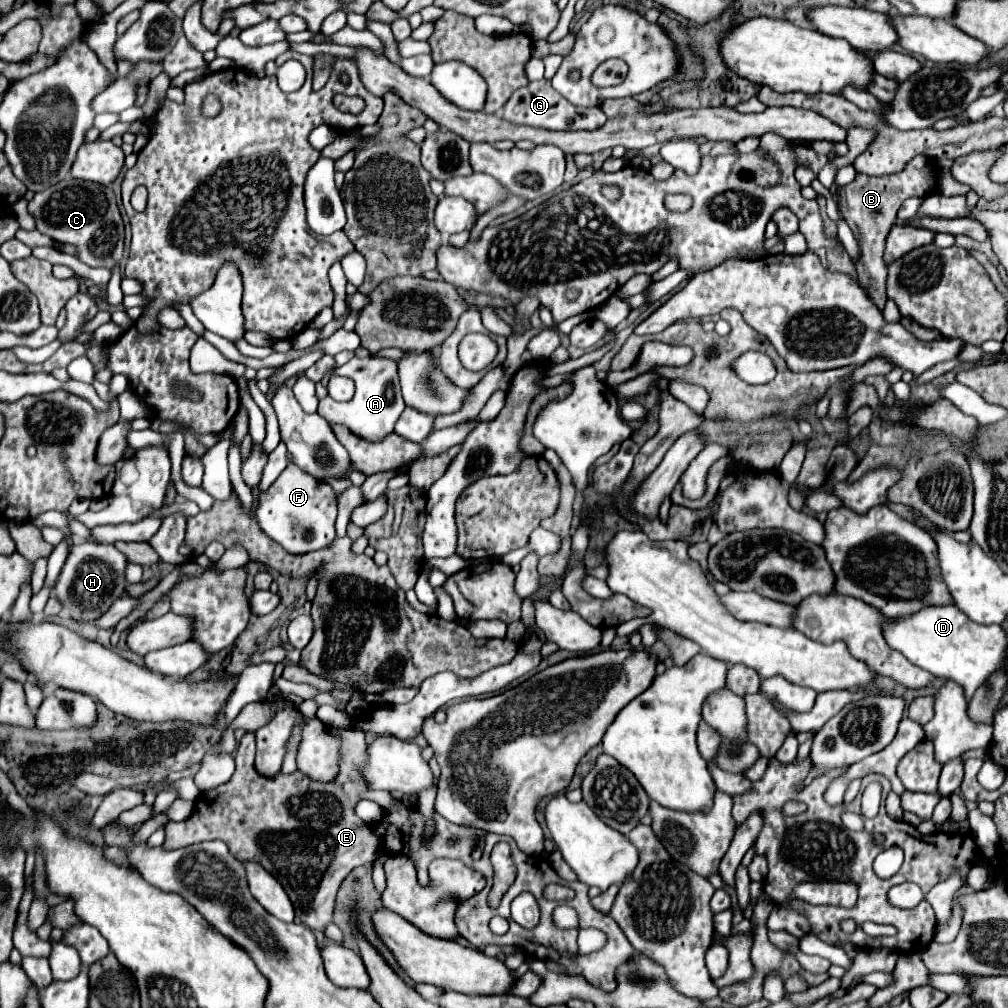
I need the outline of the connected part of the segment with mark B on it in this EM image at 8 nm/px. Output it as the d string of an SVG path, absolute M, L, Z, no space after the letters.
M916 156L916 160L912 160L912 164L908 164L908 168L904 168L904 172L892 174L892 176L880 176L880 178L858 174L852 184L838 188L840 214L844 216L846 224L852 228L852 232L858 238L858 244L862 248L862 260L858 262L858 268L856 268L860 282L864 288L870 290L870 296L880 310L886 304L886 298L884 298L886 264L882 258L886 236L888 236L892 224L896 222L896 214L898 214L902 202L912 196L926 196L928 192L934 192L936 184L938 184L938 172L934 170L934 164L926 156Z

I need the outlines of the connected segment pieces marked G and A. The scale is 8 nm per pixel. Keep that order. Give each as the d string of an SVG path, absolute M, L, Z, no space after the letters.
M546 78L518 88L510 96L510 100L504 104L502 118L512 120L514 124L526 124L526 126L538 126L538 128L556 128L556 130L596 130L596 128L604 126L604 122L606 122L606 114L600 108L580 108L580 106L570 104L560 92L556 92L552 88L550 80L546 80Z
M352 358L348 364L335 369L335 374L348 376L356 382L356 394L350 402L338 402L330 396L319 401L318 414L324 416L328 422L336 420L336 424L348 426L354 434L366 438L366 440L380 440L386 434L394 430L396 420L400 418L400 412L404 410L404 400L400 394L400 382L398 382L398 364L388 358Z

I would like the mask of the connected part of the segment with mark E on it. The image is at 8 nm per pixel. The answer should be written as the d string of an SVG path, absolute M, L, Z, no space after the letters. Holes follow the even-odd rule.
M330 728L330 732L342 742L338 762L340 770L330 782L316 782L300 770L292 774L278 772L272 778L258 774L254 770L256 736L254 732L246 732L236 750L236 772L232 778L214 790L200 792L190 818L166 824L164 848L184 848L222 840L238 860L270 862L264 866L286 890L294 904L296 918L310 930L324 932L324 928L332 924L340 882L352 868L372 864L380 854L380 840L372 834L370 826L354 814L354 806L360 800L358 794L366 792L358 774L366 752L364 732L354 728ZM264 832L276 836L276 868L272 864L274 838L268 840Z

